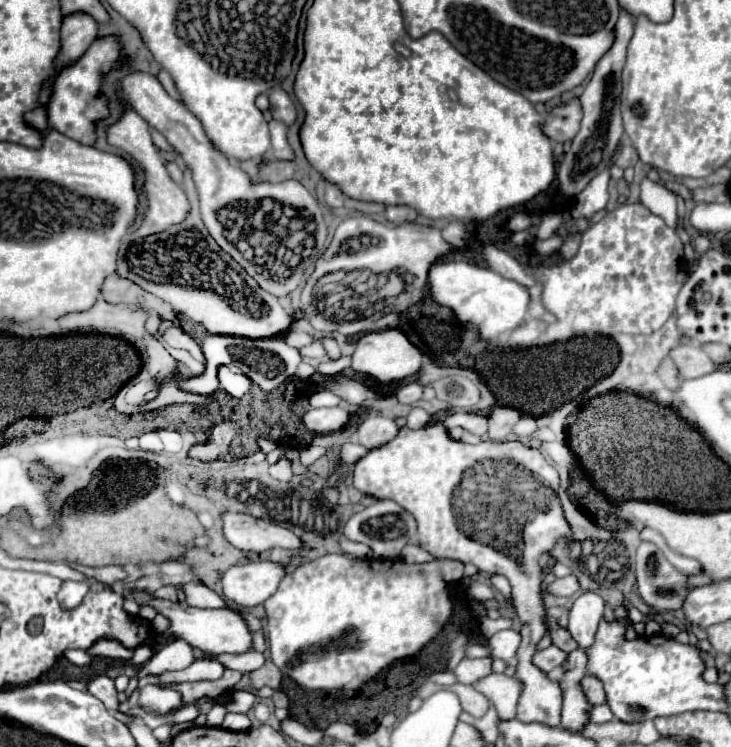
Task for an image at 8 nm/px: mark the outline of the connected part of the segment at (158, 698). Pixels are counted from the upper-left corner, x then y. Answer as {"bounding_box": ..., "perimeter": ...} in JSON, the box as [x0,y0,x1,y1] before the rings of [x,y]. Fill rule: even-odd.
{"bounding_box":[139,684,185,716],"perimeter":[[[147,684],[139,690],[139,706],[153,716],[169,716],[171,712],[181,710],[185,704],[179,690],[173,690],[171,686]]]}

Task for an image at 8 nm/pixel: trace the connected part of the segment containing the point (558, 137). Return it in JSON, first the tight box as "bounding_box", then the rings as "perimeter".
{"bounding_box":[545,100,583,142],"perimeter":[[[573,100],[569,104],[555,106],[547,116],[545,116],[545,134],[555,140],[555,142],[567,142],[571,140],[581,124],[583,112],[579,106],[579,100]]]}

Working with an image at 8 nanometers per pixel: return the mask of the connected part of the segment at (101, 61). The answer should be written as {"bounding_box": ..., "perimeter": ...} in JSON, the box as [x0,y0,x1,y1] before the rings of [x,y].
{"bounding_box":[49,36,119,146],"perimeter":[[[107,36],[107,38],[97,38],[77,64],[73,64],[71,68],[63,68],[63,72],[55,80],[55,92],[49,102],[49,124],[55,130],[63,132],[65,136],[69,136],[81,144],[93,146],[95,120],[107,116],[105,98],[101,98],[101,96],[97,98],[99,84],[101,84],[103,74],[115,66],[117,58],[119,58],[119,42],[117,42],[117,38]]]}

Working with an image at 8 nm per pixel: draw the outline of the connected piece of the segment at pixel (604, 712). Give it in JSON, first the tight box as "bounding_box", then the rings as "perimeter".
{"bounding_box":[591,704,613,722],"perimeter":[[[607,704],[591,708],[591,722],[609,722],[611,718],[613,718],[613,714],[611,714]]]}

